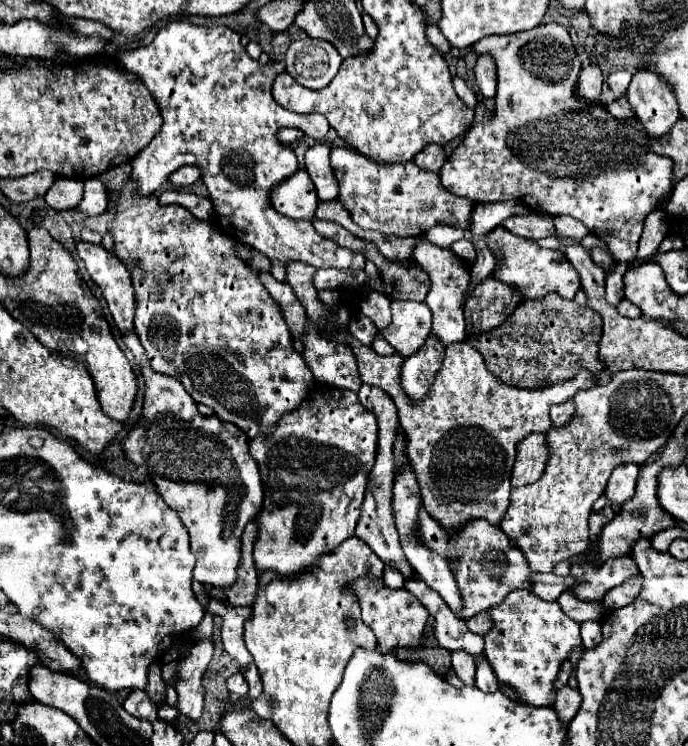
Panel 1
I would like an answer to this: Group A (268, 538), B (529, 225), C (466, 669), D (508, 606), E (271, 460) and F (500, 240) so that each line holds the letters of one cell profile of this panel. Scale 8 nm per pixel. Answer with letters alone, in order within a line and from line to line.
A E
B
C
D
F

